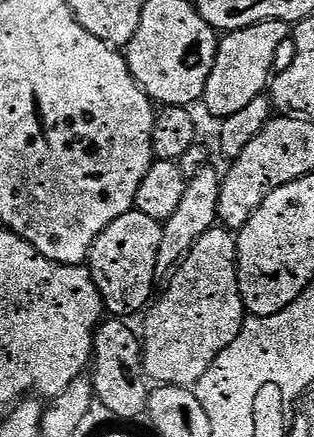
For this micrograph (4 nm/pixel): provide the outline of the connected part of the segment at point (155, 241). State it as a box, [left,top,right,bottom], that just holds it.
[89,210,162,318]

